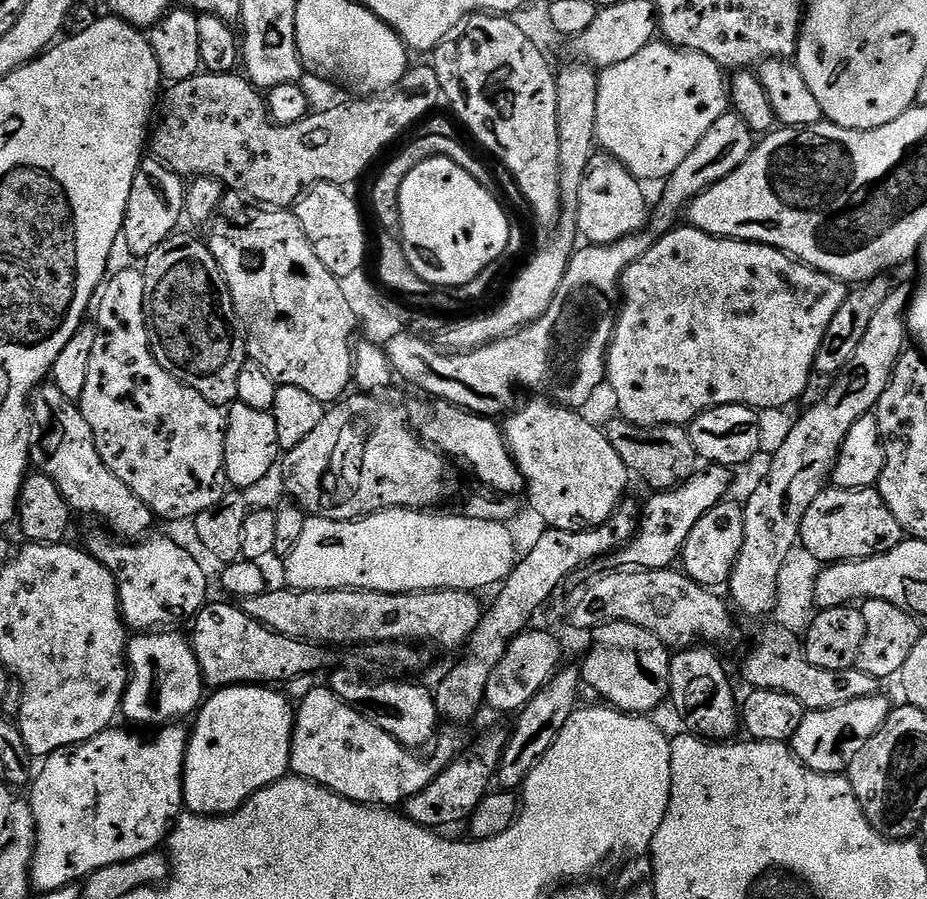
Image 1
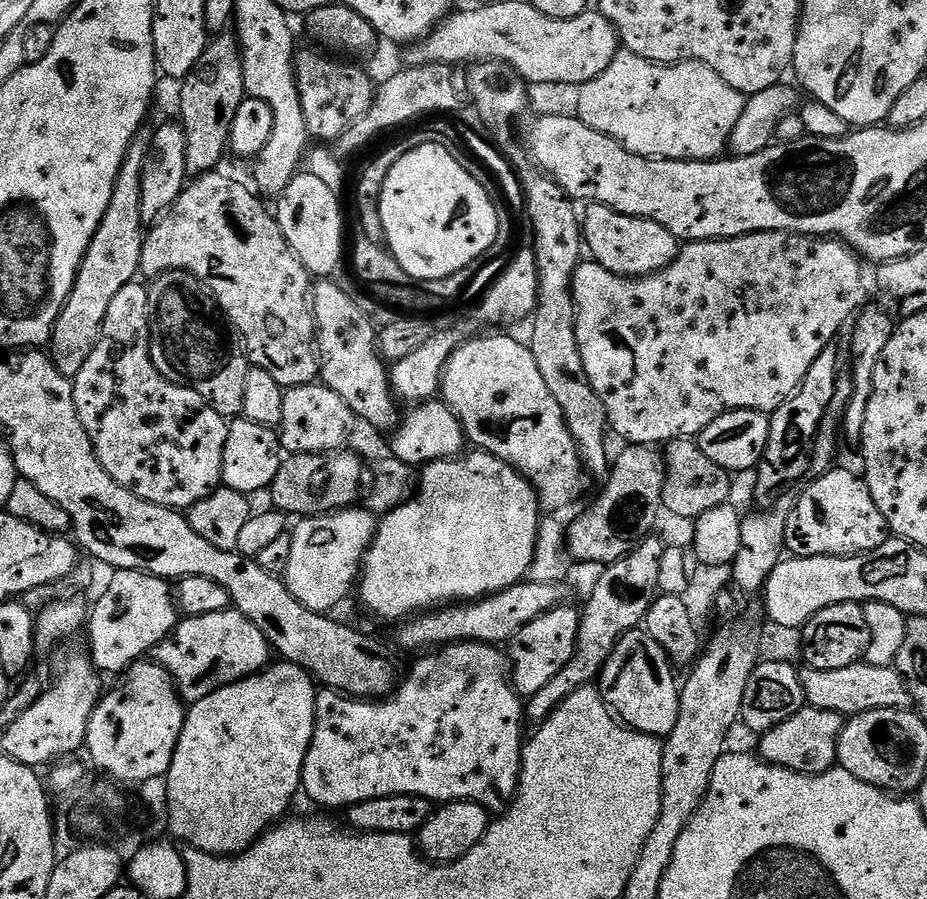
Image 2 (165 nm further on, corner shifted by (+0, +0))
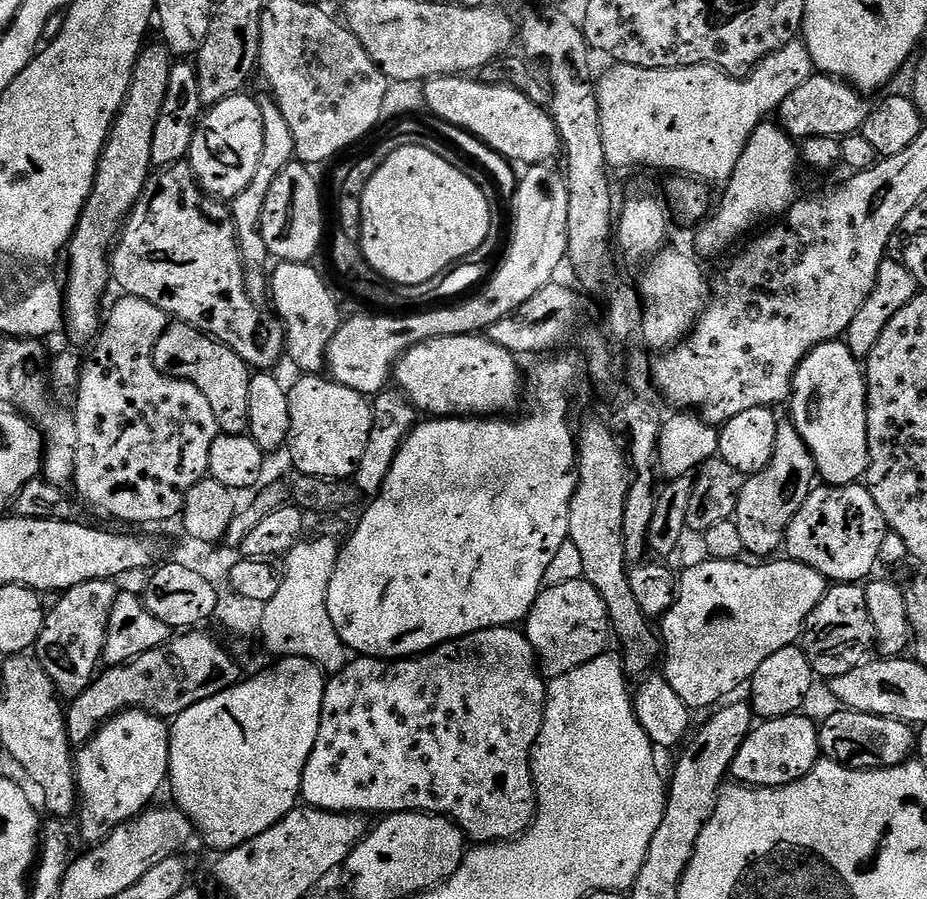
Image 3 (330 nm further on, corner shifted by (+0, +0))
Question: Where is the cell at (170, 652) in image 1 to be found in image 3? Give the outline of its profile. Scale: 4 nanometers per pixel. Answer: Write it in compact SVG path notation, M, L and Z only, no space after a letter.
M143 710L120 712L111 720L105 720L91 740L75 753L76 790L79 803L82 805L78 812L80 836L85 840L85 845L99 844L115 828L135 820L155 801L152 799L159 794L160 787L165 787L168 778L169 731L169 725L161 717L154 716L150 712Z

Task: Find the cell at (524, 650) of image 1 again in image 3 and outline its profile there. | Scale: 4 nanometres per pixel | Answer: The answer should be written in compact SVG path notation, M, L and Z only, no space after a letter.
M583 578L564 580L561 584L545 587L534 602L526 621L526 633L538 650L538 667L545 677L555 678L562 674L570 674L570 670L578 670L578 666L586 666L594 658L605 655L609 651L608 643L613 643L612 623L606 610L606 602L602 602L602 594L594 590Z

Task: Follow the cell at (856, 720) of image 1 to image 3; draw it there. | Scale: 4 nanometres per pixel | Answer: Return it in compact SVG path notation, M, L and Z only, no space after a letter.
M805 714L783 716L757 723L734 754L730 776L737 784L753 788L781 788L801 780L820 763L820 730L817 721Z

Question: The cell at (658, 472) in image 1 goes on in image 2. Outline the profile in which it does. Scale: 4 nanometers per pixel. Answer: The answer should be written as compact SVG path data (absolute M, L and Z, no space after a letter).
M695 439L670 440L663 449L664 473L664 502L662 505L665 513L677 516L680 520L695 522L708 510L714 510L716 506L729 503L732 497L733 477L718 462L710 462L706 454L702 454L699 443Z

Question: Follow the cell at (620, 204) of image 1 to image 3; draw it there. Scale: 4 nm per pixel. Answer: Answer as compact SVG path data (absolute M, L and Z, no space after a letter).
M661 251L651 261L652 276L638 281L644 311L644 344L652 350L671 350L687 340L710 295L710 280L700 269L701 261L692 254L668 251Z

